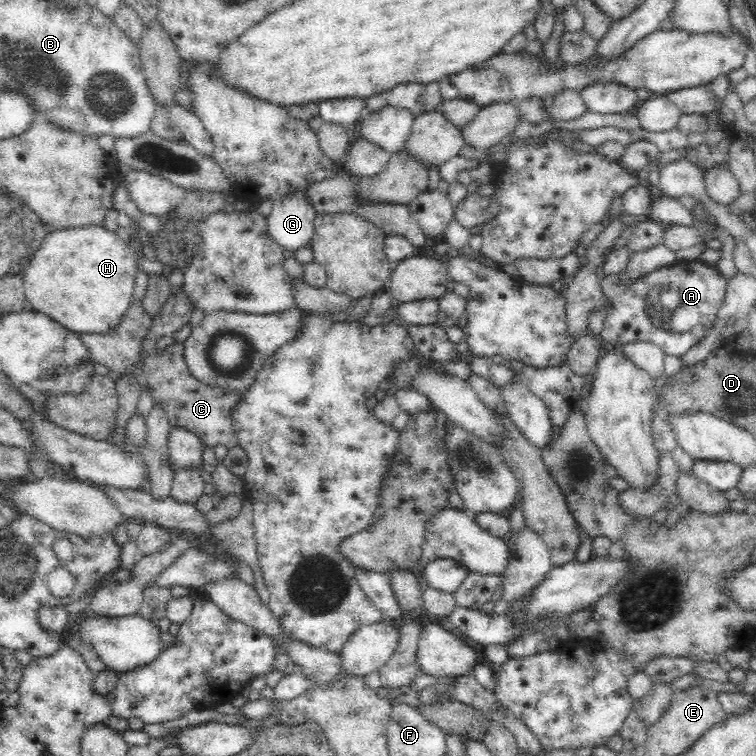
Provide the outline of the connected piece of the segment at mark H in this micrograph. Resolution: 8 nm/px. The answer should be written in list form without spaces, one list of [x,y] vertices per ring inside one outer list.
[[[90,224],[54,230],[47,233],[42,246],[34,251],[30,266],[26,267],[26,273],[23,275],[24,294],[32,310],[50,316],[68,330],[83,334],[104,334],[118,326],[133,301],[132,290],[137,276],[137,262],[133,254],[122,235],[106,229],[103,225]]]

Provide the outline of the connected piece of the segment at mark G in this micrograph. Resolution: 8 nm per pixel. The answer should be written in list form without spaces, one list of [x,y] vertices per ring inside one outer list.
[[[303,189],[294,190],[292,194],[282,196],[276,201],[270,214],[265,217],[268,234],[283,250],[298,250],[310,244],[317,215],[314,207],[307,201]]]

